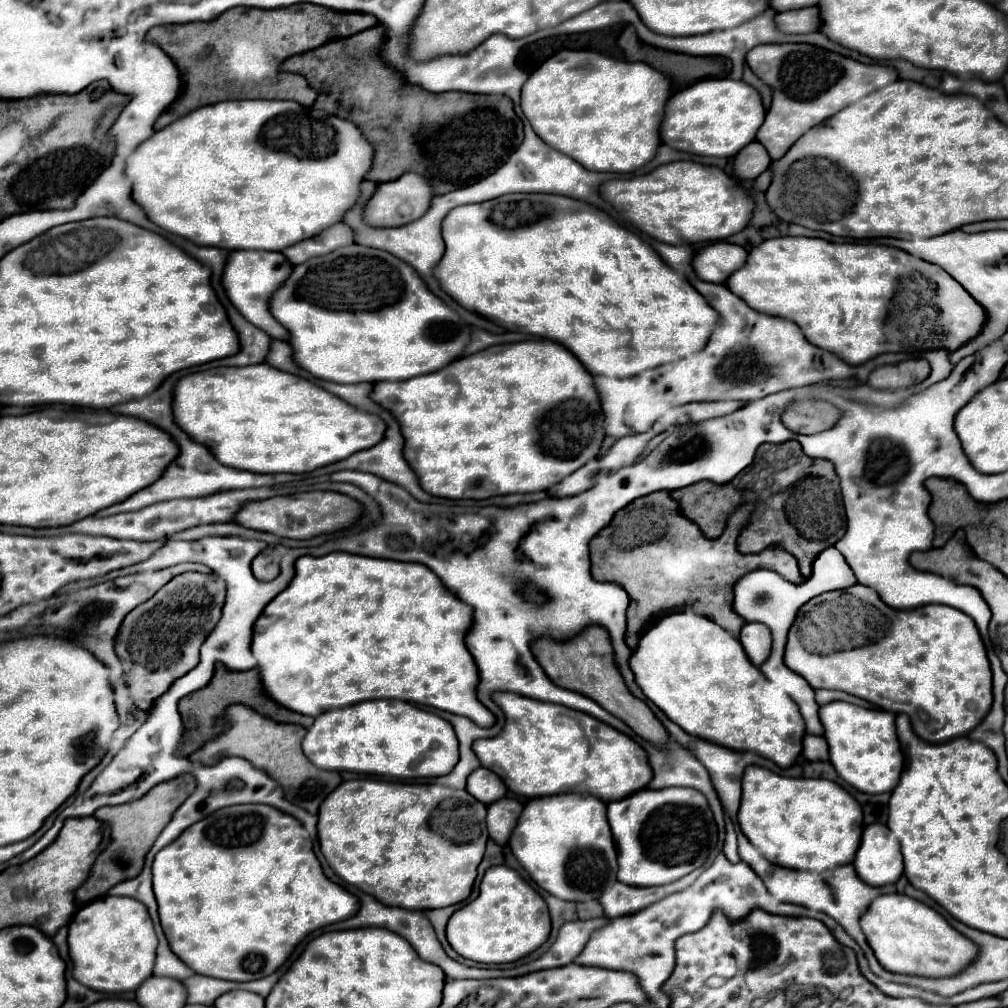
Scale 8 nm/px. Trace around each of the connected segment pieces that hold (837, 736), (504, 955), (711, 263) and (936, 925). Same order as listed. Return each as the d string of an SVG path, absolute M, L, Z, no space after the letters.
M830 702L820 708L824 738L830 746L830 762L838 776L866 794L892 792L904 770L904 754L894 728L894 714L884 710L866 710L848 702Z
M492 866L480 884L480 896L456 910L448 922L446 938L464 958L484 964L516 962L546 942L550 914L542 896L508 866Z
M710 244L694 256L694 270L700 280L724 284L744 266L748 252L736 244Z
M906 894L878 896L872 900L860 922L874 956L886 970L894 974L950 978L966 970L978 952L978 948L964 934L954 930L942 914L914 898L908 898Z

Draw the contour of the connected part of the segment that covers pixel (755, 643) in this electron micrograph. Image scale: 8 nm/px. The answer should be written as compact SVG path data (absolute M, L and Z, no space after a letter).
M748 622L742 626L740 632L740 642L752 660L752 664L762 666L764 660L768 660L770 650L772 650L772 636L768 626L758 624L758 622Z

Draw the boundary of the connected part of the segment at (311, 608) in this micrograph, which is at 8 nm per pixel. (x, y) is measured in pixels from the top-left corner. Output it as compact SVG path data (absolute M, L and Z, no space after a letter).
M334 552L326 556L302 556L296 560L296 576L284 588L262 612L262 616L254 624L254 638L252 638L252 654L258 660L260 668L260 678L264 682L266 692L282 706L308 714L308 716L318 716L326 710L332 708L344 708L348 704L358 704L364 700L378 700L378 698L398 698L404 702L414 702L414 704L424 704L424 706L434 706L438 710L446 710L458 716L468 716L472 722L480 724L482 728L488 728L496 722L494 714L478 700L476 696L476 684L480 680L476 662L472 654L468 652L464 638L468 634L468 628L472 626L472 606L464 604L454 592L448 592L448 588L442 586L442 580L428 570L424 564L416 562L396 562L396 560L382 560L382 558L368 558L368 556L358 556L358 554L346 554L346 552Z

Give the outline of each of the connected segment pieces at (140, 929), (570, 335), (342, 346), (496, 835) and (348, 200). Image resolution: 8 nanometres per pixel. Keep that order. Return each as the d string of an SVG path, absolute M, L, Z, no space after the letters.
M104 896L104 898L92 900L82 910L76 912L74 920L70 922L68 944L70 944L70 958L74 962L74 972L72 972L74 978L92 990L118 994L118 992L136 990L148 976L152 976L158 938L144 904L126 896Z
M506 194L488 202L458 206L450 210L442 222L442 238L446 242L446 252L434 272L446 294L450 294L466 310L476 312L488 318L490 322L504 326L506 330L548 338L566 346L584 364L584 368L588 368L592 376L628 378L628 376L638 376L644 370L652 370L656 366L664 366L688 358L700 352L700 348L704 348L712 332L716 332L716 324L720 324L720 314L700 296L700 292L696 292L696 288L688 284L688 280L684 280L684 276L680 276L680 272L668 268L668 264L664 264L664 260L656 256L656 250L648 242L644 242L636 232L620 226L604 210L582 200L556 196L556 194Z
M352 244L294 266L292 276L274 292L270 312L290 332L290 346L300 368L320 380L340 384L408 380L436 372L462 356L470 344L470 324L434 296L418 272L390 252Z
M502 798L496 804L488 806L488 816L486 816L488 834L496 844L506 846L512 828L516 828L516 820L520 818L522 808L524 806L516 798Z
M234 100L234 102L218 102L218 104L202 106L190 112L188 116L172 122L164 130L158 130L152 138L140 144L128 158L128 176L132 180L132 198L144 208L148 218L160 228L172 234L184 236L200 246L216 246L216 248L226 248L226 250L276 250L280 252L292 244L298 244L300 240L308 240L320 234L324 228L330 228L332 224L342 222L348 208L356 204L360 196L360 184L364 176L368 174L370 166L372 166L372 144L364 140L360 128L356 128L356 124L352 124L350 120L344 120L344 118L338 118L338 116L332 116L332 114L326 114L308 106L300 106L292 100Z

